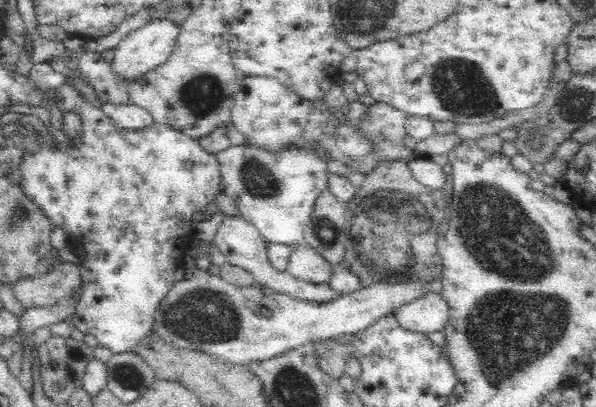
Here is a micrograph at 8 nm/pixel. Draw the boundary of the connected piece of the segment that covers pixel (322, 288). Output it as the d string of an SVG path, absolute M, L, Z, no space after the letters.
M225 216L214 237L214 245L223 254L226 262L249 271L257 284L263 284L279 293L297 301L327 303L341 297L339 290L331 286L331 282L311 283L300 281L286 272L279 272L268 262L266 241L260 236L258 229L241 216Z

